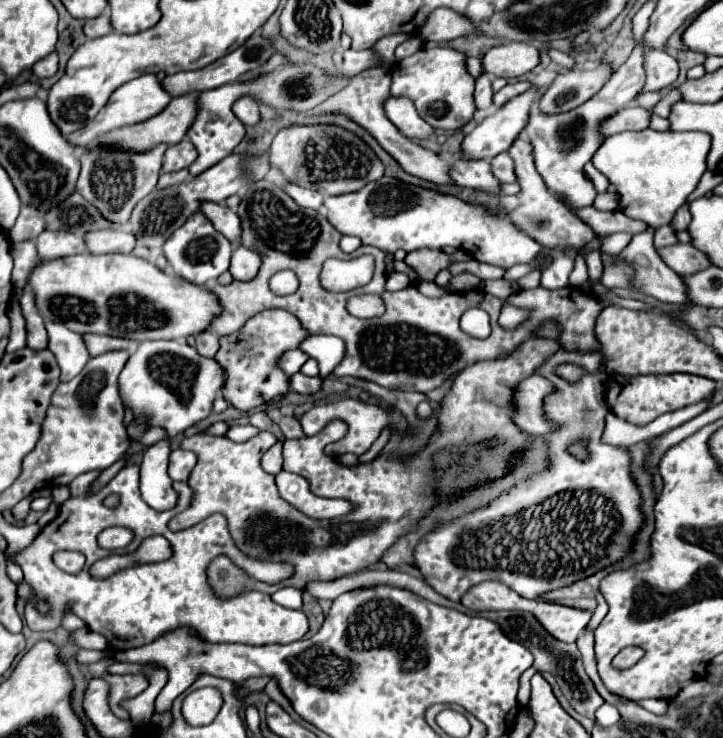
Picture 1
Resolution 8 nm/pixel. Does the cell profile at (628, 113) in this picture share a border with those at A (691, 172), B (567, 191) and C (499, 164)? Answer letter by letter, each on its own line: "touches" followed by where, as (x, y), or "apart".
A: touches (625, 130)
B: touches (609, 116)
C: apart

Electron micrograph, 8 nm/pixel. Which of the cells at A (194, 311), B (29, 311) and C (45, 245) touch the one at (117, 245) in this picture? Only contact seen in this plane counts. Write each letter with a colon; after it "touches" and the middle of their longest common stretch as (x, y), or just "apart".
A: touches (109, 253)
B: apart
C: touches (86, 243)

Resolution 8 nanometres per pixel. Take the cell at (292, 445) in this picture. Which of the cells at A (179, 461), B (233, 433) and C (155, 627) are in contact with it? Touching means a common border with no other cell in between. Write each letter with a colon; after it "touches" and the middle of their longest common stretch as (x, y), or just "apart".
A: touches (195, 460)
B: touches (240, 441)
C: touches (236, 544)

